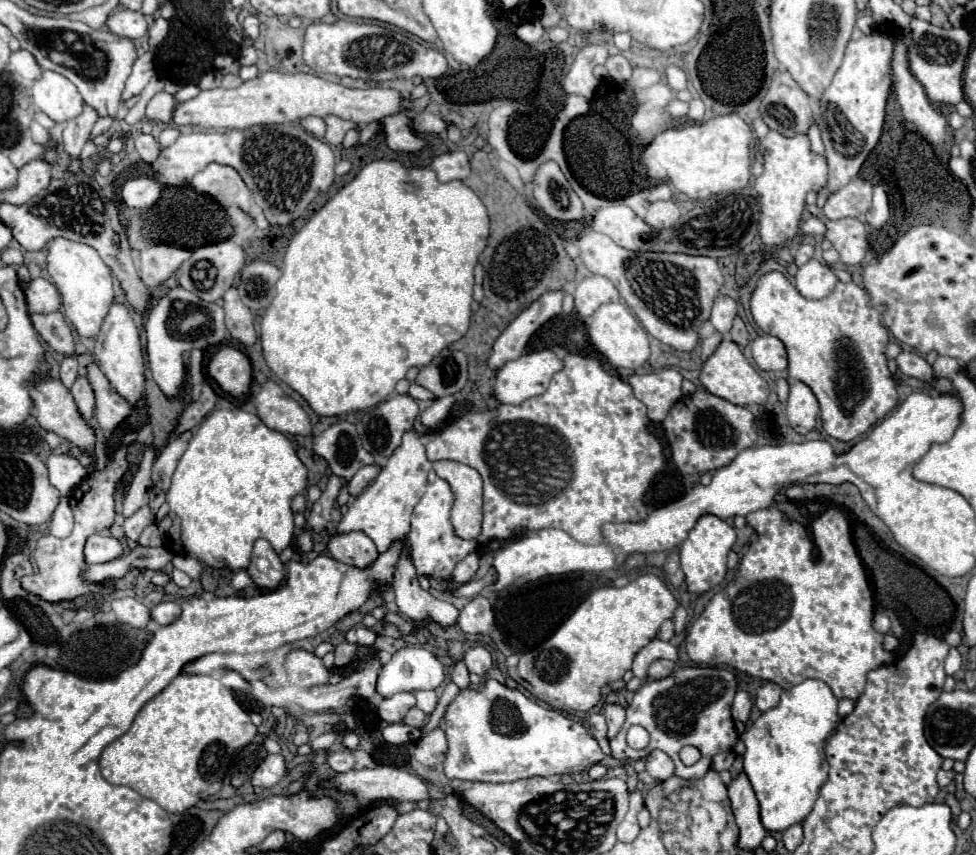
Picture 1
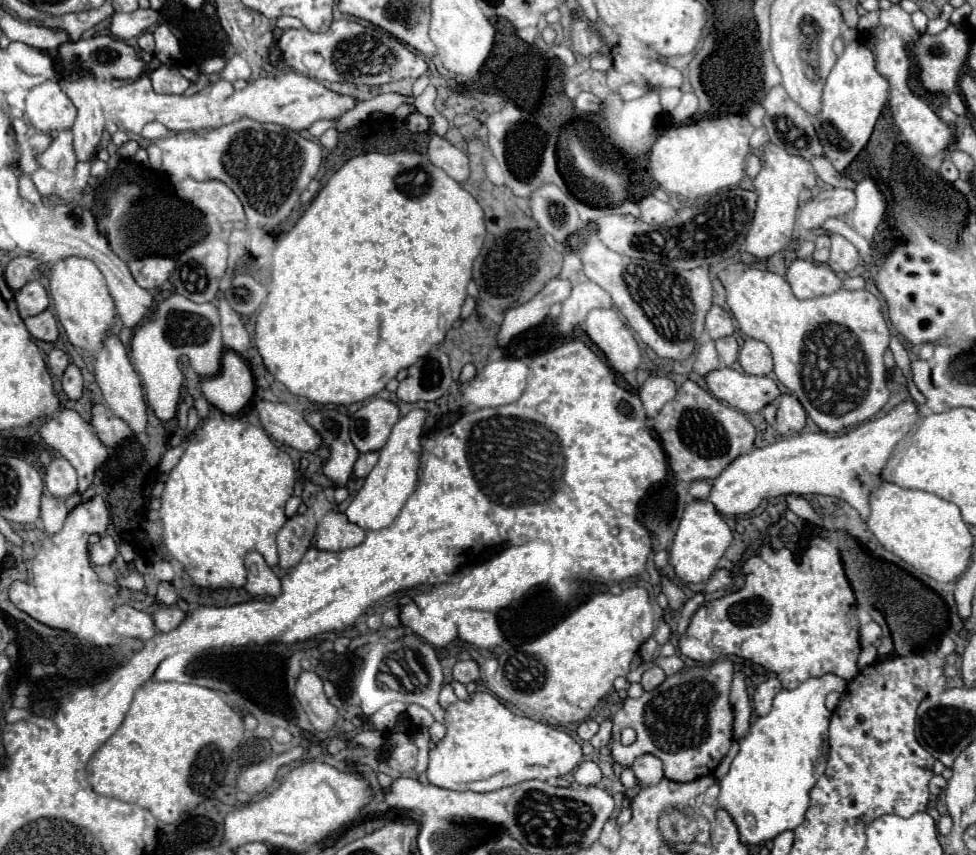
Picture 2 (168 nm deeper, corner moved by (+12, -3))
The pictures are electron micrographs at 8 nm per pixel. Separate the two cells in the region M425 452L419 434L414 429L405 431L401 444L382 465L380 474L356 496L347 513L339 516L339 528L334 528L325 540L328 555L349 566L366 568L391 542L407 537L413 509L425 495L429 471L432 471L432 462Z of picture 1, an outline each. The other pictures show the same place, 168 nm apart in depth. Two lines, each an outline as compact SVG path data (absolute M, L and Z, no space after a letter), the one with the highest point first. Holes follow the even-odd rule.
M414 429L405 431L402 436L401 444L386 460L386 464L382 465L380 474L361 491L361 495L356 496L356 500L354 500L353 504L348 506L349 509L347 513L339 516L341 522L339 522L339 528L334 528L335 532L364 532L373 540L379 552L385 552L394 540L403 541L409 533L413 509L415 505L419 503L422 496L425 495L429 471L432 471L432 462L428 460L425 452L425 446L423 446L419 434L417 434Z
M333 531L330 538L325 540L325 544L328 555L356 568L366 568L380 554L368 534L360 531L346 533Z

